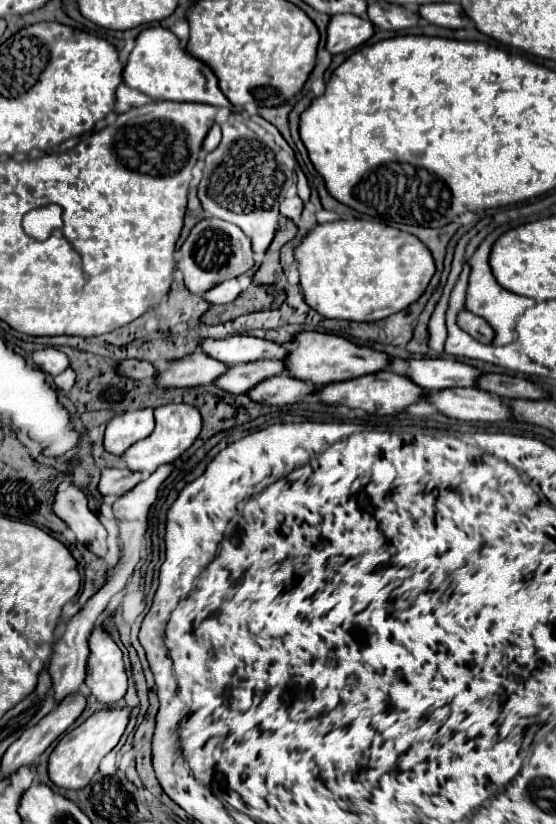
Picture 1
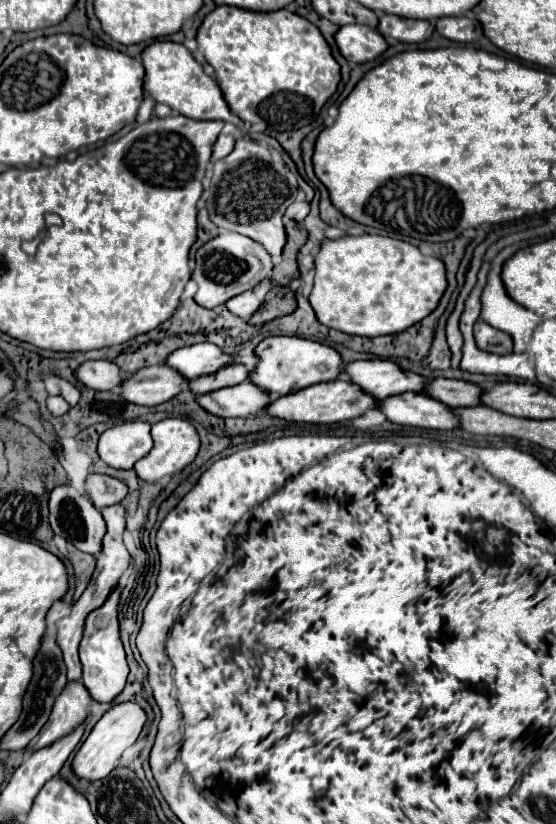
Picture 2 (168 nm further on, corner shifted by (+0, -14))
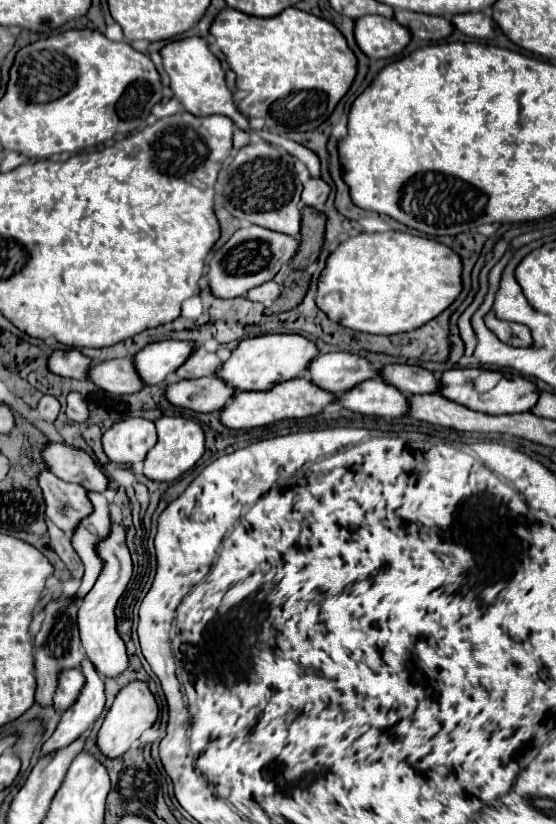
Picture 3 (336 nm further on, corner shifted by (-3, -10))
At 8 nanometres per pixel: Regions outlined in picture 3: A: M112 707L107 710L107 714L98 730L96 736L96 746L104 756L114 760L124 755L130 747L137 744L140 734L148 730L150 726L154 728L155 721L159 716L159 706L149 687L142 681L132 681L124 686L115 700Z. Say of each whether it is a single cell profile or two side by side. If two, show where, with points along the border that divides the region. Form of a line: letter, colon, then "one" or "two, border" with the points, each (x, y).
A: one

